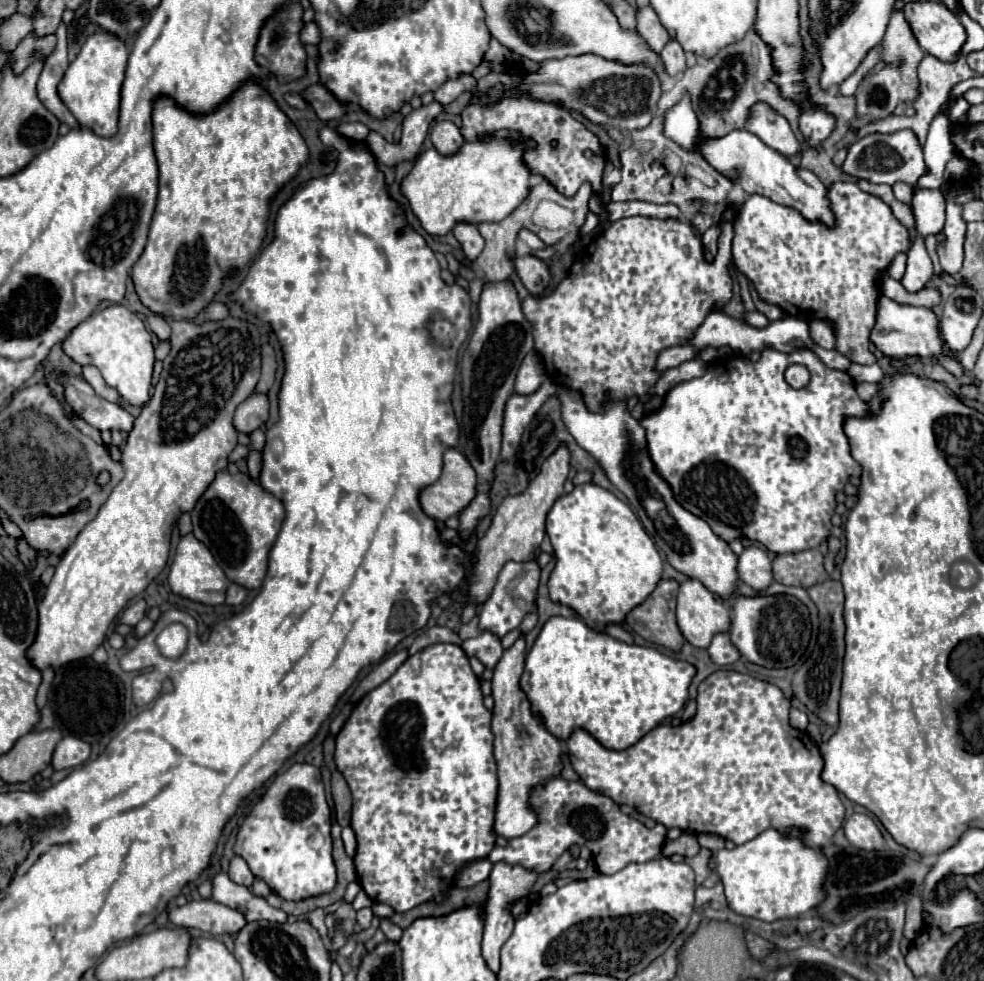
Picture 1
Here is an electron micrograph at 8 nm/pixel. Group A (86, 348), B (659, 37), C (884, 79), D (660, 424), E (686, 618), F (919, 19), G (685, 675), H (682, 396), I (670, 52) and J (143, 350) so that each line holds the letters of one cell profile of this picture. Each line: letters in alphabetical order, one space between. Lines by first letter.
A J
B
C
D H
E
F
G
I

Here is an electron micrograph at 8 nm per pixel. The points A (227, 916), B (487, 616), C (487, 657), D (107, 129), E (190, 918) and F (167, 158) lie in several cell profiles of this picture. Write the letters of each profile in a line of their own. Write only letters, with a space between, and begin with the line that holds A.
A E
B
C
D
F

